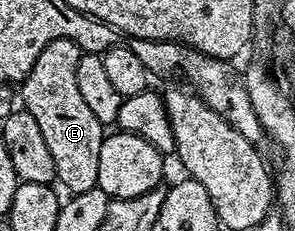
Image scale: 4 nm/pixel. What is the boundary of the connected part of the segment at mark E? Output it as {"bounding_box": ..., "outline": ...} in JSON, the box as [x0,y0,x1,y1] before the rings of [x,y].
{"bounding_box":[19,39,106,194],"outline":[[[67,39],[47,43],[35,59],[35,67],[19,85],[19,97],[25,100],[24,112],[29,113],[39,123],[43,140],[55,159],[56,180],[62,181],[70,194],[86,193],[97,188],[99,179],[99,151],[105,142],[106,130],[87,108],[83,94],[79,92],[79,59],[81,48]]]}

